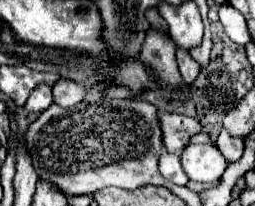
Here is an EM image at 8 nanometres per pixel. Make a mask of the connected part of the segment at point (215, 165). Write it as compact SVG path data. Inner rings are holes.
M188 145L182 151L182 169L190 181L216 183L226 171L226 159L214 145Z

